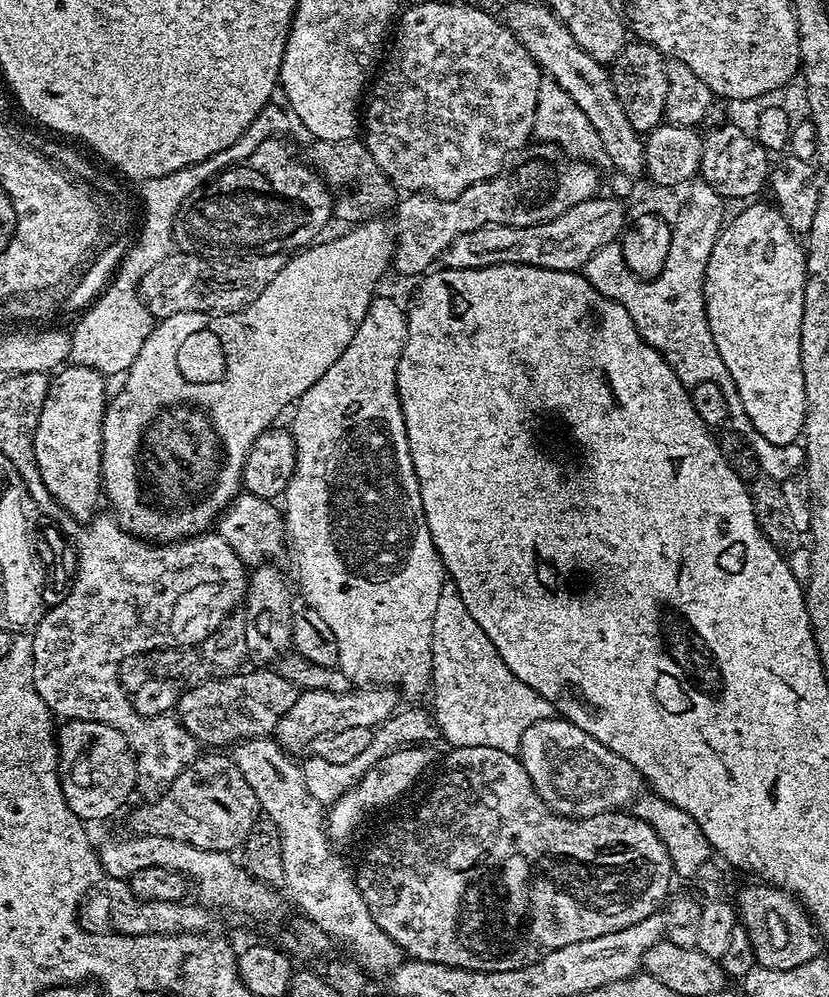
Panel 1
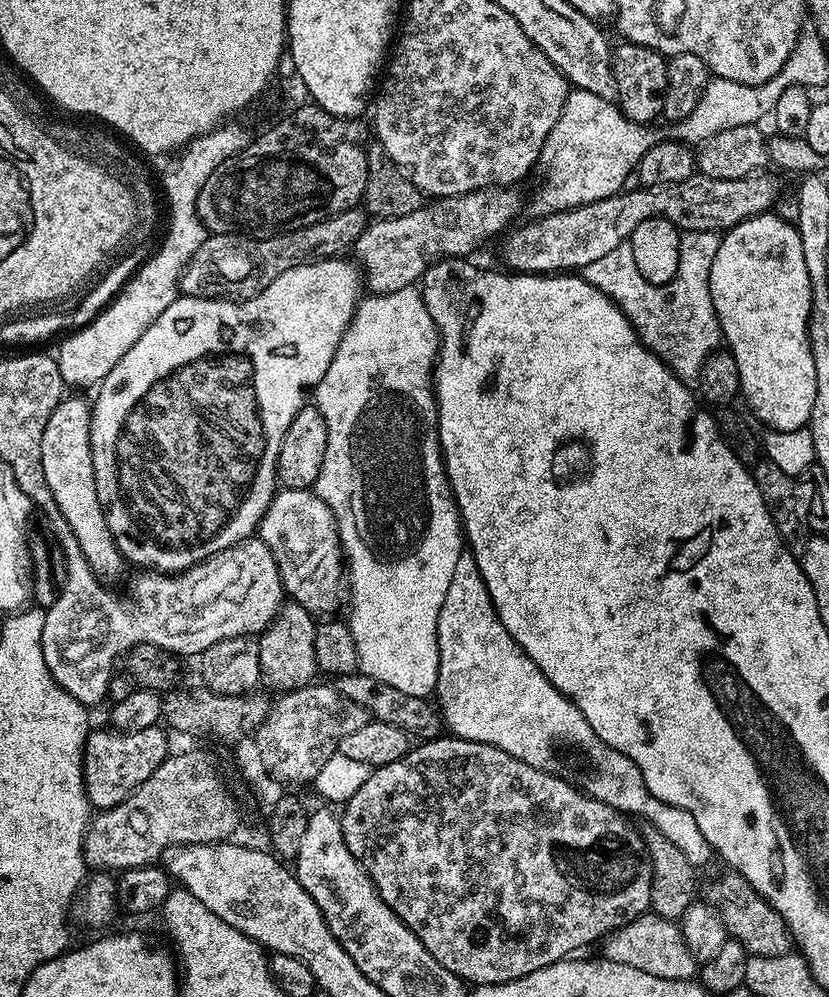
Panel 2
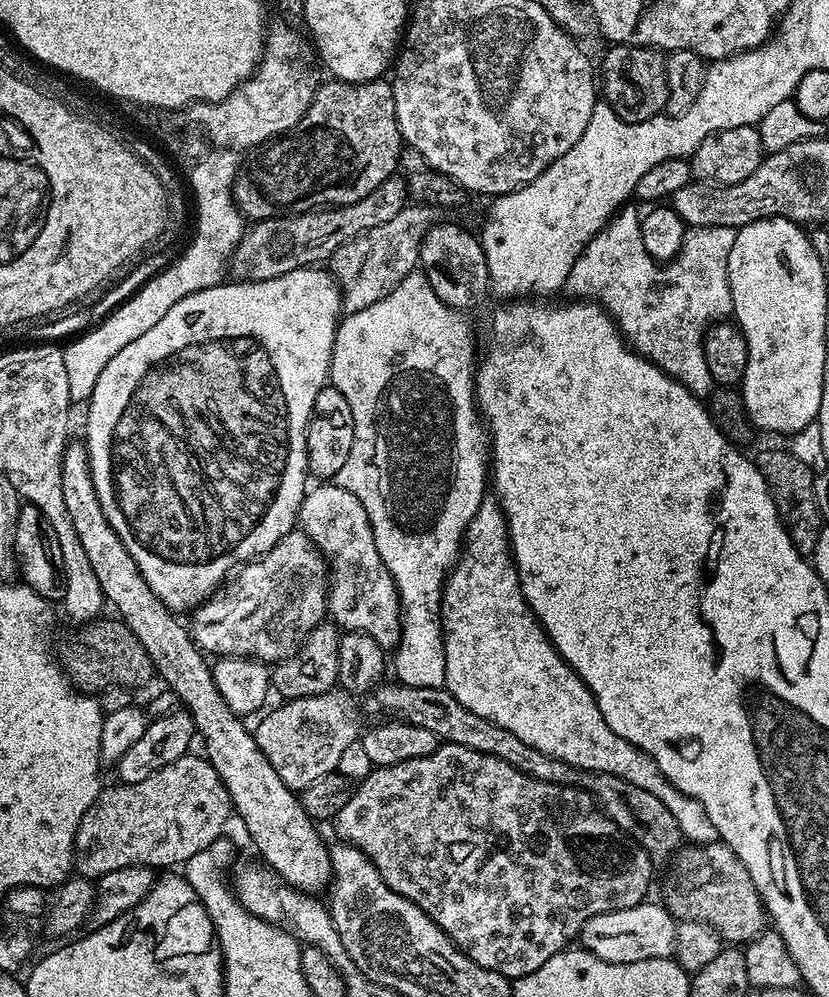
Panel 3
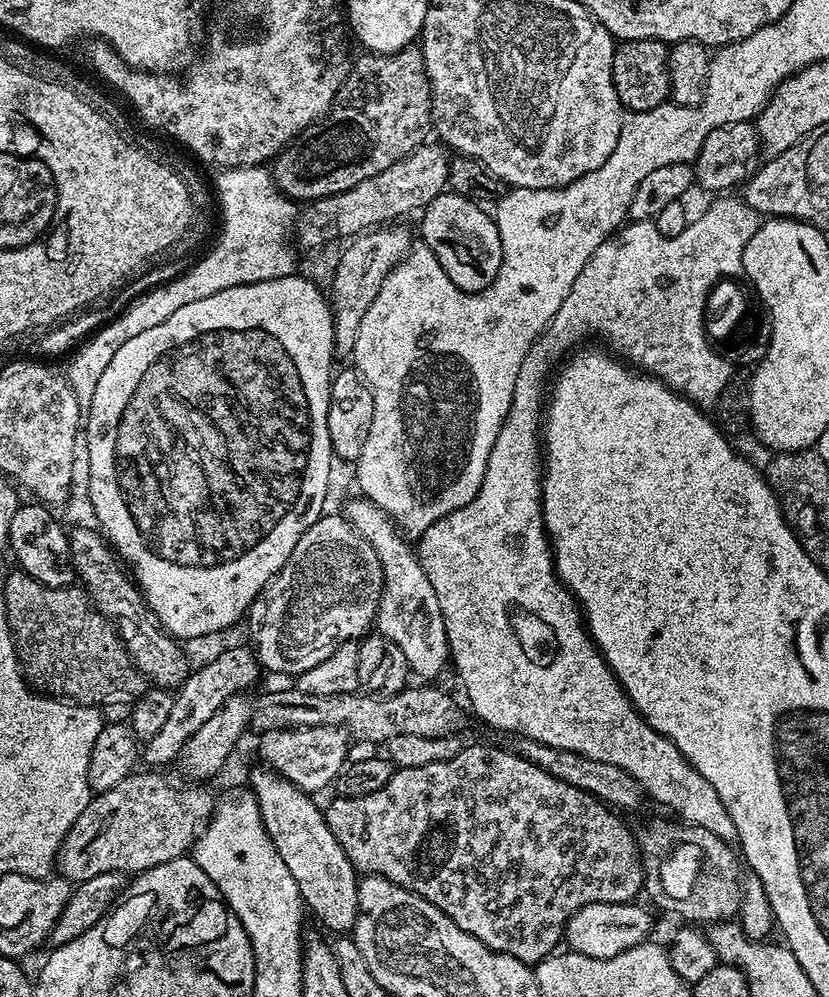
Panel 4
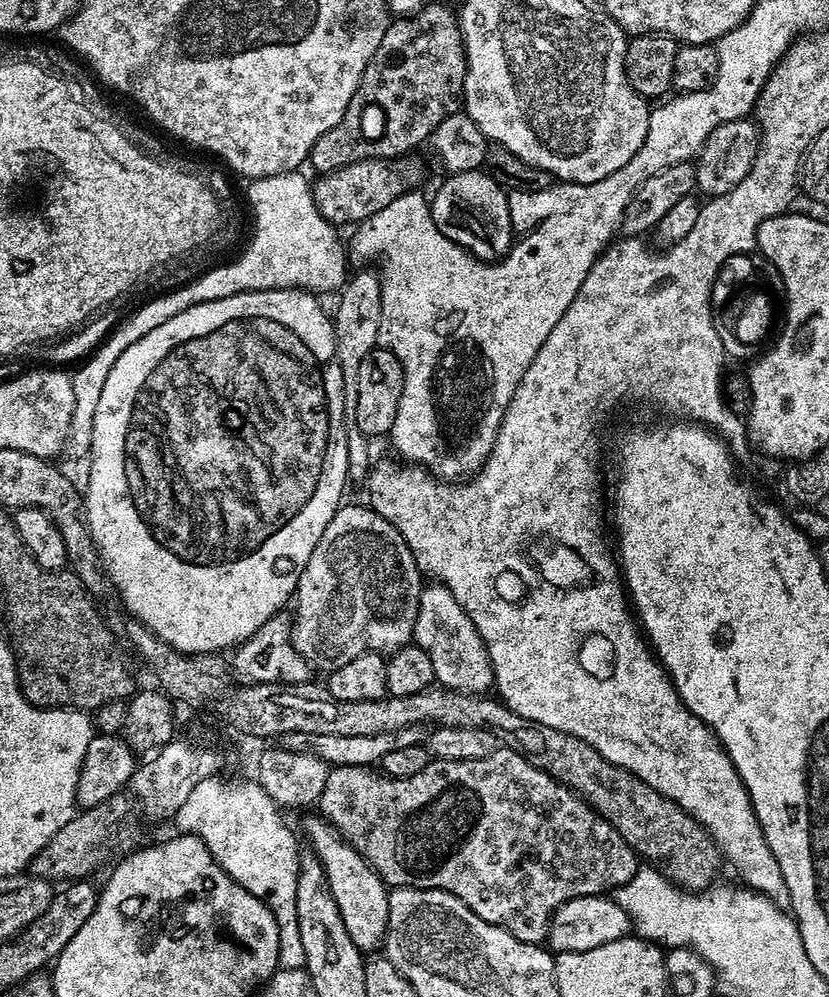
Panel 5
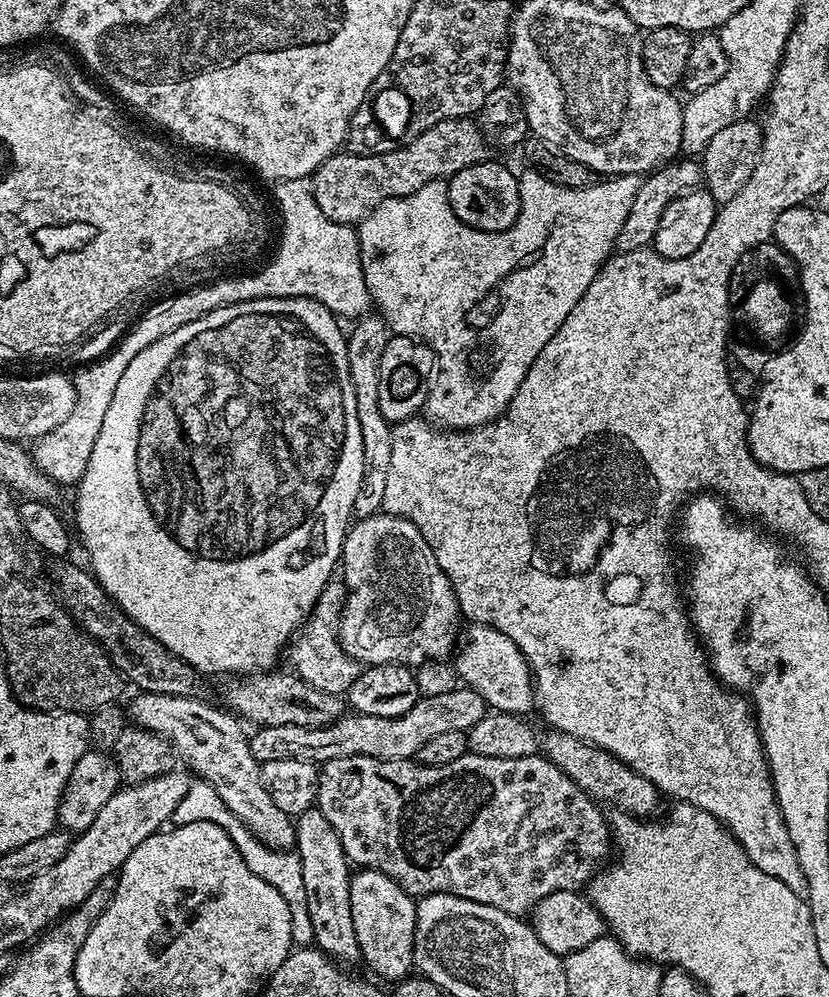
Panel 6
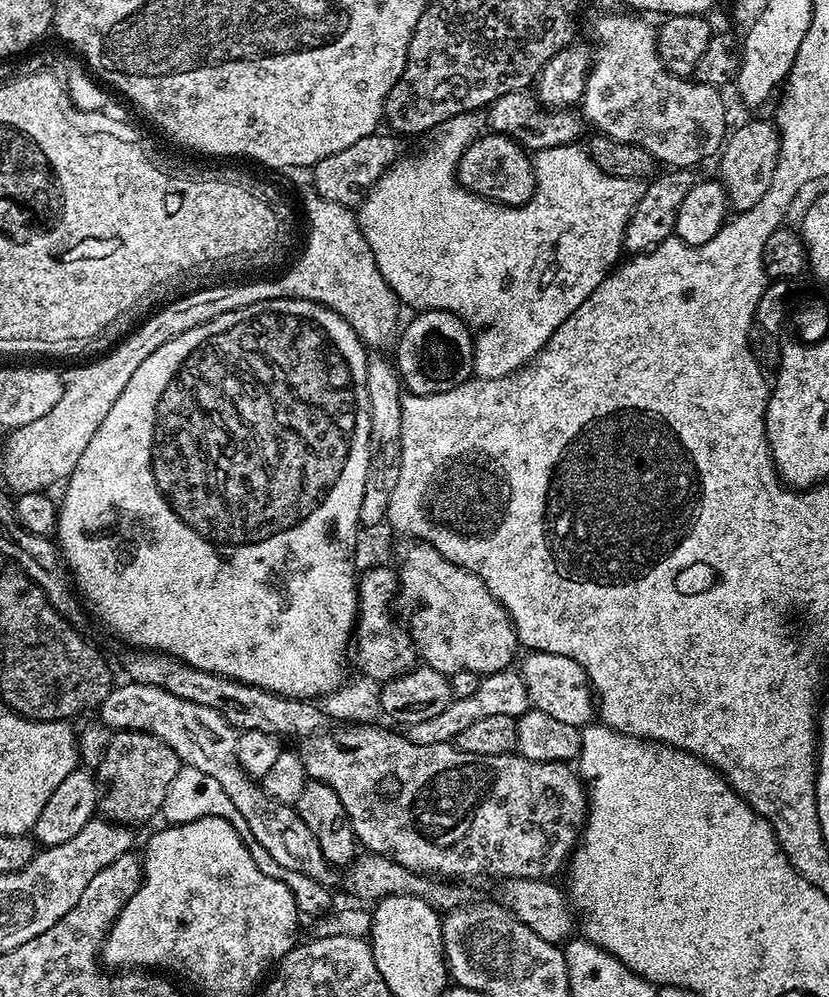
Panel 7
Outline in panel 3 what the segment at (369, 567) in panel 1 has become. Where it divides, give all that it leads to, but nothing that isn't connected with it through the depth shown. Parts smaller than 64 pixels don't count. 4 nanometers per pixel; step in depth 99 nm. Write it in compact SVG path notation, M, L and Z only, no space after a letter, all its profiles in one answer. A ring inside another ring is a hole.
M417 270L411 272L406 278L402 278L402 282L398 282L398 286L394 286L394 290L390 290L390 294L386 294L386 298L374 302L374 306L366 306L366 310L345 315L336 325L336 337L334 338L334 346L332 347L332 363L330 365L330 384L331 387L341 392L350 406L352 425L356 428L356 439L352 442L350 454L346 458L346 462L342 462L342 473L346 474L343 477L342 484L350 491L356 493L358 499L361 500L362 506L365 507L366 514L369 516L369 522L372 524L373 538L374 542L377 544L380 560L384 563L385 570L392 575L393 582L396 584L396 589L399 592L399 603L402 605L402 631L399 645L395 649L395 653L400 656L440 656L440 650L444 647L444 644L436 644L436 625L441 623L440 597L444 590L444 582L447 580L448 574L452 570L452 565L456 563L462 551L462 541L464 539L464 533L468 530L468 524L476 517L477 510L480 509L481 504L483 504L486 499L486 493L484 493L484 484L486 488L486 432L482 427L482 417L474 399L474 365L478 360L478 351L476 352L476 340L472 337L472 328L468 325L468 320L464 315L465 313L463 311L449 308L446 301L443 300L440 295L434 294L434 290L430 286L427 276L424 275L423 271Z

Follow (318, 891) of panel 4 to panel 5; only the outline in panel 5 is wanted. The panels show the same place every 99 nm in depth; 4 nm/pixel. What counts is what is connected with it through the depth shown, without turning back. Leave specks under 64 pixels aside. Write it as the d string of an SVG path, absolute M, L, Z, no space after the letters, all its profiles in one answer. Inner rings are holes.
M319 815L316 816L305 818L304 832L312 839L311 851L319 858L320 865L324 868L328 889L338 906L338 914L342 914L346 934L350 934L350 942L354 942L354 946L358 946L361 953L375 953L381 947L384 933L388 930L390 888L366 863L362 854L358 854L358 850L351 848L331 824Z

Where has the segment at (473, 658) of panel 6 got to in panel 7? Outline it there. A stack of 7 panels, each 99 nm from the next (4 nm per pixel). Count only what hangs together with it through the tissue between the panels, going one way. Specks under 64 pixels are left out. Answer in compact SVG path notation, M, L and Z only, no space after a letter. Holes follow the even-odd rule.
M538 651L526 655L528 656L522 662L520 673L526 682L533 707L560 720L561 723L574 725L577 728L590 724L596 716L596 700L584 668L565 655Z

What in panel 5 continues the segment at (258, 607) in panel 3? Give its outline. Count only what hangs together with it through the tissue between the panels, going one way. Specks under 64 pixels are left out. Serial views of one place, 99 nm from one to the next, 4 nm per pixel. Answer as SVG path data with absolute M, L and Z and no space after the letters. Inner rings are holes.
M345 503L334 514L334 518L330 518L330 526L326 526L326 530L322 534L322 538L318 542L318 546L314 550L314 554L310 554L310 562L306 562L306 566L300 572L300 581L296 584L294 593L294 605L296 604L296 625L290 628L290 644L293 649L297 648L306 659L312 664L317 664L323 670L331 670L338 666L346 666L346 662L350 662L354 658L358 658L367 652L378 652L381 654L391 654L397 648L403 648L413 639L413 624L416 620L416 612L414 605L417 603L418 597L422 589L422 573L416 561L412 559L412 551L410 546L406 544L402 538L402 534L390 522L386 522L386 518L382 518L371 507L363 506L359 508L356 504Z

